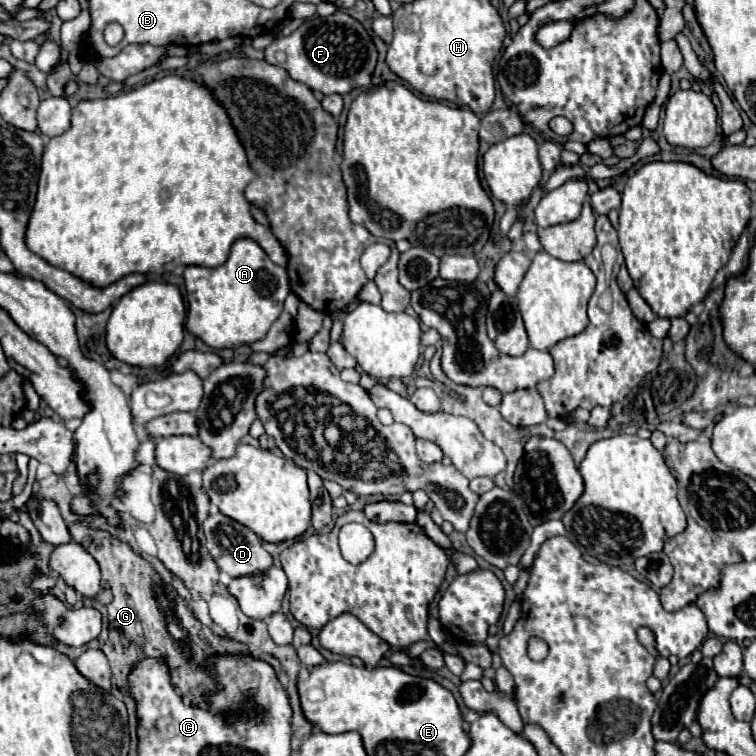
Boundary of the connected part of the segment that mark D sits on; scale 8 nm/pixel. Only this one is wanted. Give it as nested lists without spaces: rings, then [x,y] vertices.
[[[221,512],[209,516],[203,524],[203,530],[205,530],[205,538],[207,538],[207,548],[209,548],[211,556],[215,558],[215,562],[219,564],[221,572],[227,572],[229,576],[235,576],[235,578],[257,576],[257,574],[267,572],[273,566],[273,558],[263,548],[263,540],[253,530],[249,530],[247,526],[231,520],[229,516],[225,516]]]

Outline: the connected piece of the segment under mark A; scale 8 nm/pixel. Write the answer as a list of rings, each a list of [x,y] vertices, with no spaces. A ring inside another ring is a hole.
[[[239,238],[223,266],[187,266],[183,272],[189,314],[187,330],[211,348],[233,348],[261,340],[283,310],[283,300],[291,292],[287,270],[273,264],[267,252],[251,238]]]

